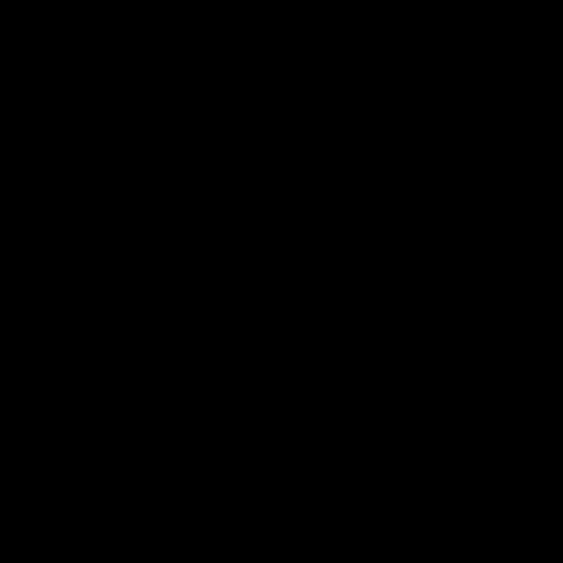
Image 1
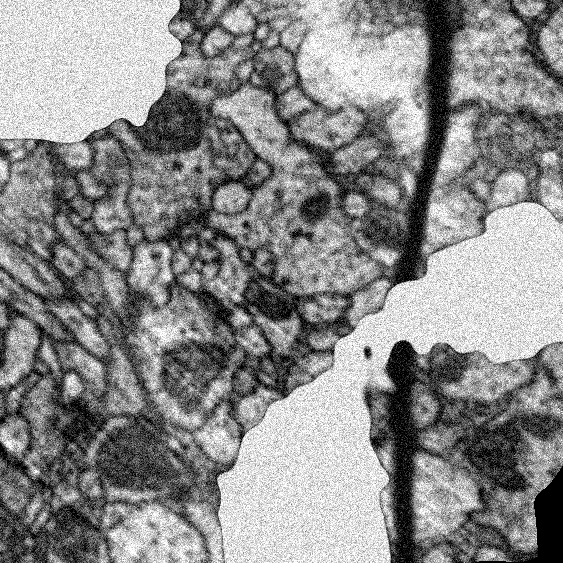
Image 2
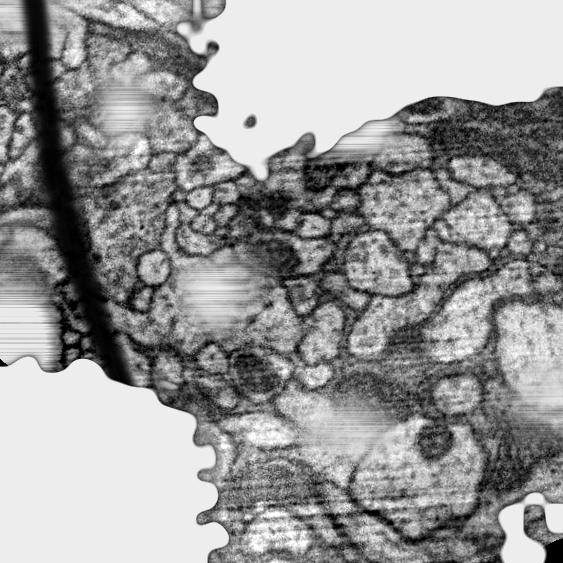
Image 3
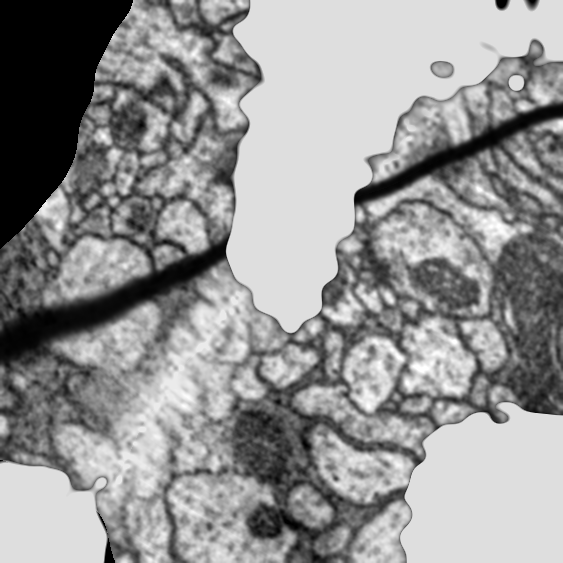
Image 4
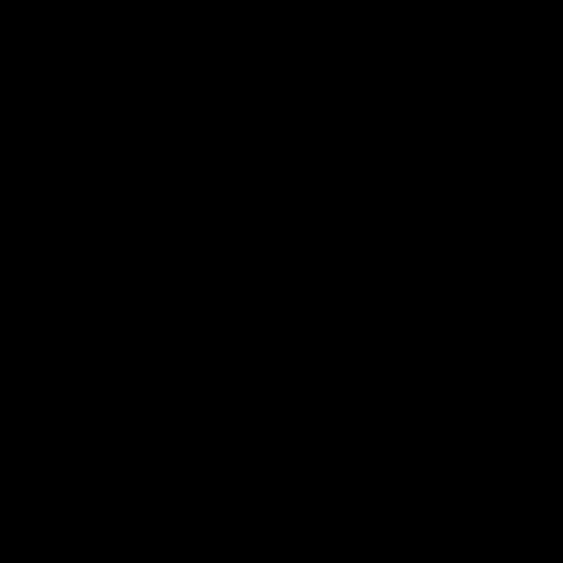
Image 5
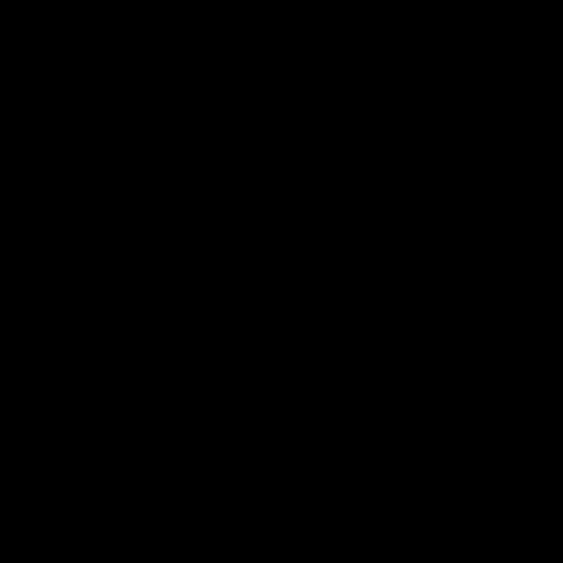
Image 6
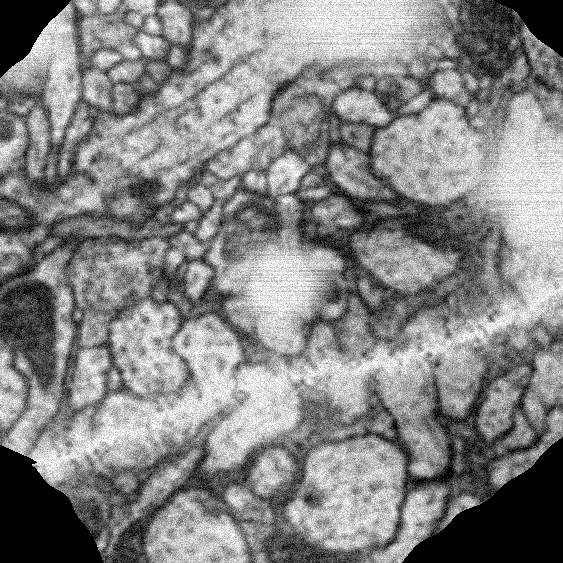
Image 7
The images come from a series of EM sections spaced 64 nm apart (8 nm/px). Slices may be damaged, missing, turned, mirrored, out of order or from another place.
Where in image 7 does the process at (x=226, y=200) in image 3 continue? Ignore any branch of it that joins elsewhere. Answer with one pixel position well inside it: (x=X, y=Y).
(x=187, y=211)

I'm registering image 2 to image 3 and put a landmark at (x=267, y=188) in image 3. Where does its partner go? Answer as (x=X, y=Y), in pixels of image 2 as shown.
(x=198, y=317)

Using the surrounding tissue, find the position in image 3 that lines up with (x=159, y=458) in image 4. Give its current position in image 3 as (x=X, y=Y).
(x=328, y=488)

